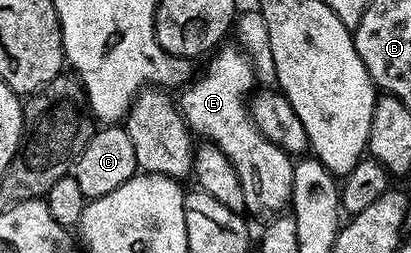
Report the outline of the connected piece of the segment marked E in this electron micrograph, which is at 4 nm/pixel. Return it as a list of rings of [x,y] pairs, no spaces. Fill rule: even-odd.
[[[220,46],[206,60],[207,68],[200,79],[198,76],[178,92],[177,106],[192,132],[216,143],[235,166],[241,189],[245,189],[247,211],[271,217],[291,202],[295,163],[290,154],[267,139],[255,124],[248,103],[257,87],[255,67],[242,47],[227,46]]]

